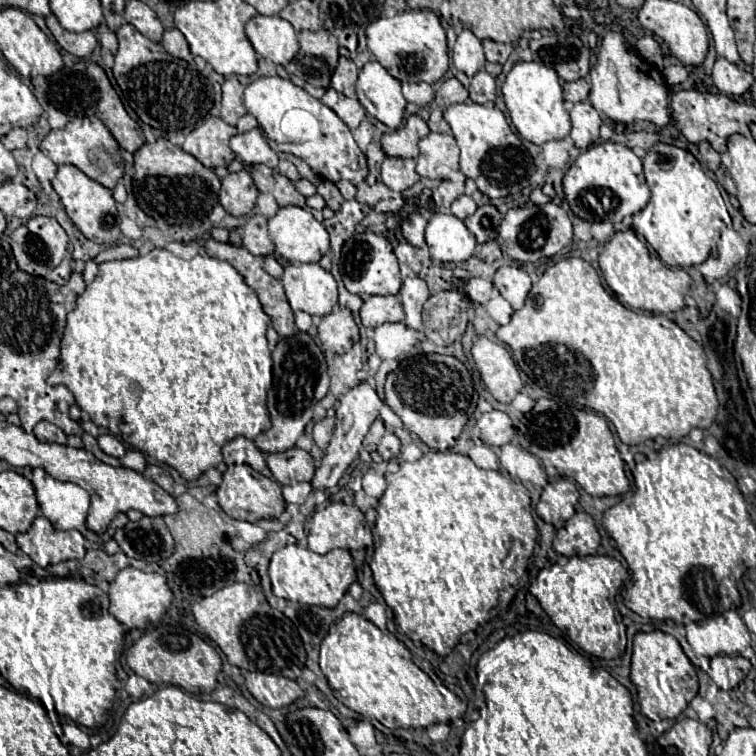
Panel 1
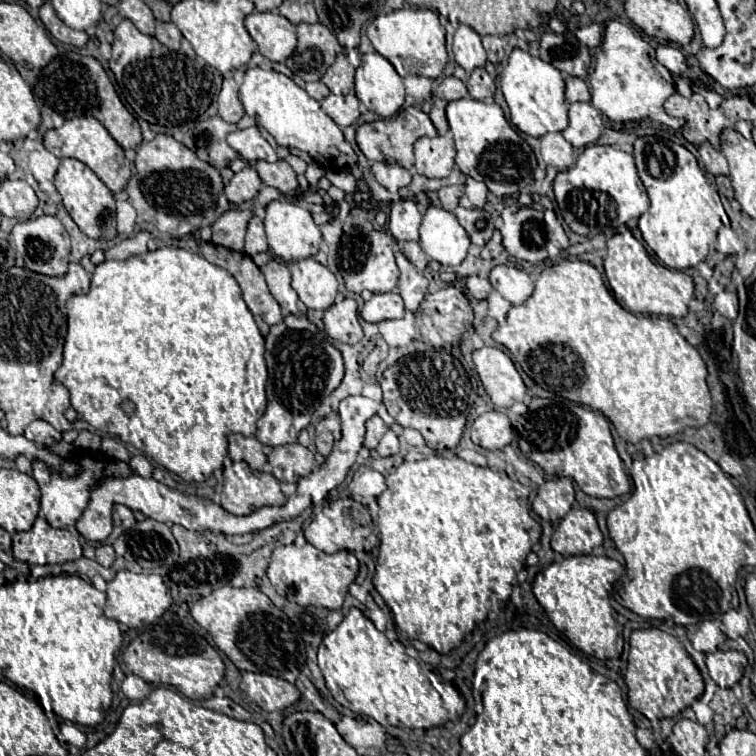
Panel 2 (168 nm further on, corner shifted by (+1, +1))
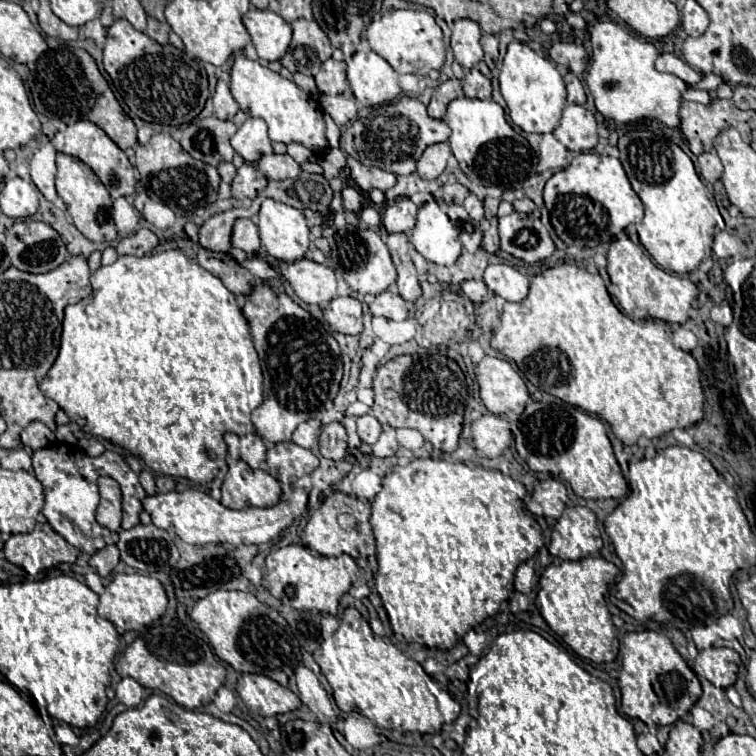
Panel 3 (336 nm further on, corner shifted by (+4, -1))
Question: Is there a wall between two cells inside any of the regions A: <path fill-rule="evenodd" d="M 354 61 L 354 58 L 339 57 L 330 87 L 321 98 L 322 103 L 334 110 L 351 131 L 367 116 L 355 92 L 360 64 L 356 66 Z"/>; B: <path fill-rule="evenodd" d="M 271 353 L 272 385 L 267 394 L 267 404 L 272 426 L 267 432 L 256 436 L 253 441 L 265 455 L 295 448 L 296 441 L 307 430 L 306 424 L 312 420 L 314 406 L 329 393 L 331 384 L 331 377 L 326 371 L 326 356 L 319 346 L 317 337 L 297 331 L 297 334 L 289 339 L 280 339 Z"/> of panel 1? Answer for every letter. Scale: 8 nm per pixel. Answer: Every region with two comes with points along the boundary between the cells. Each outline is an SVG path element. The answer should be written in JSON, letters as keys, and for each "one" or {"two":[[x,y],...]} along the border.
{"A":{"two":[[330,87],[339,94],[356,97]]},"B":"one"}

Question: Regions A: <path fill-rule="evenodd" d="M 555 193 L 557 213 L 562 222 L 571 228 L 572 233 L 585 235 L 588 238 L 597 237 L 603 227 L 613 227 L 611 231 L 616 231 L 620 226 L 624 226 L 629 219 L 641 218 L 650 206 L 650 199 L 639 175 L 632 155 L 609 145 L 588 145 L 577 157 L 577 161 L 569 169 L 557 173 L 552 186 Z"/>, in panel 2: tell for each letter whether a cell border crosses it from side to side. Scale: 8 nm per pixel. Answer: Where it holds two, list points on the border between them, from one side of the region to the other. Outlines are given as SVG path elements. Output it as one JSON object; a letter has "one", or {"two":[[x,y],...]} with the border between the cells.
{"A":"one"}

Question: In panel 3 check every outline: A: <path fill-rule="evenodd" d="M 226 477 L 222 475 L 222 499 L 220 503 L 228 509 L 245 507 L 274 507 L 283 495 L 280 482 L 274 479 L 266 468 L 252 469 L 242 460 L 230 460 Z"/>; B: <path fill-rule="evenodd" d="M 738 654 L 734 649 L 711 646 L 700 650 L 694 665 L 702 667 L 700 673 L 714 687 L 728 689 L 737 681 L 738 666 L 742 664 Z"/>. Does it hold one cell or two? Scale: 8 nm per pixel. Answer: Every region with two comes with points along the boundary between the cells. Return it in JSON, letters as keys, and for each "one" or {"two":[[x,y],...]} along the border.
{"A":"one","B":"one"}

